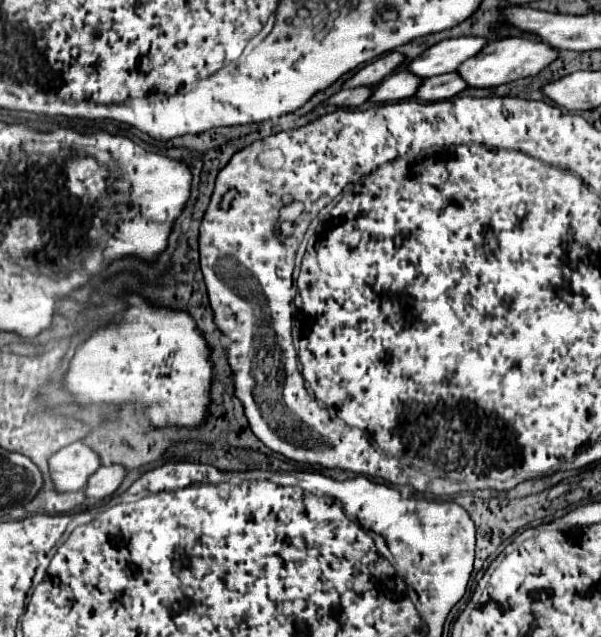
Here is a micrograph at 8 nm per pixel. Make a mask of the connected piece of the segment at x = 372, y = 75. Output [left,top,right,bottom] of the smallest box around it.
[344,51,404,89]

